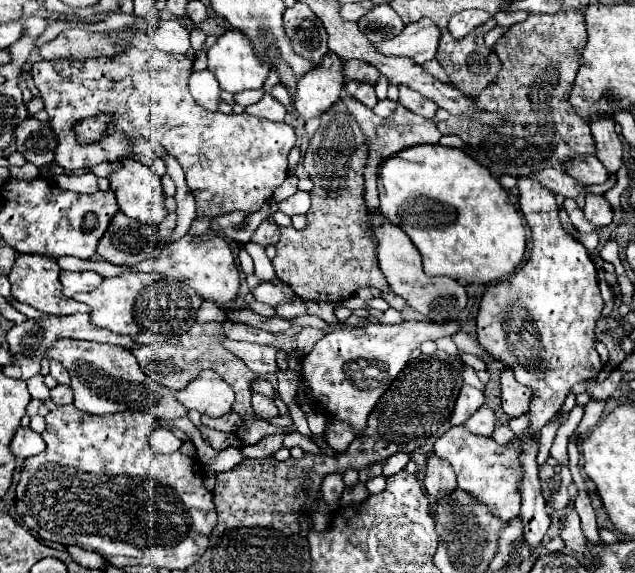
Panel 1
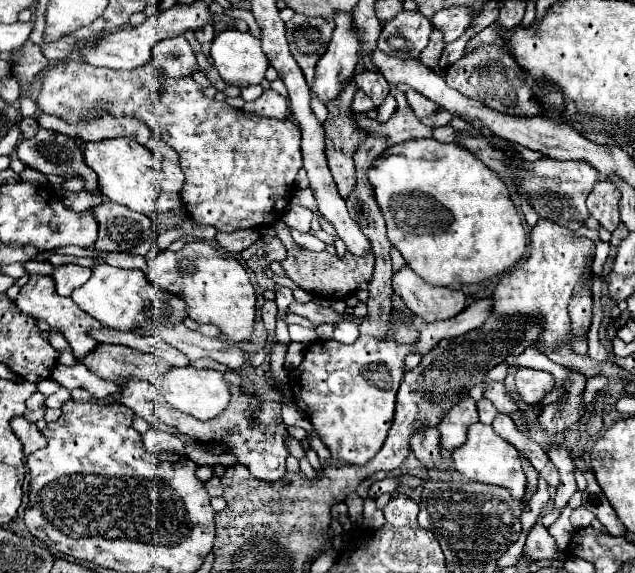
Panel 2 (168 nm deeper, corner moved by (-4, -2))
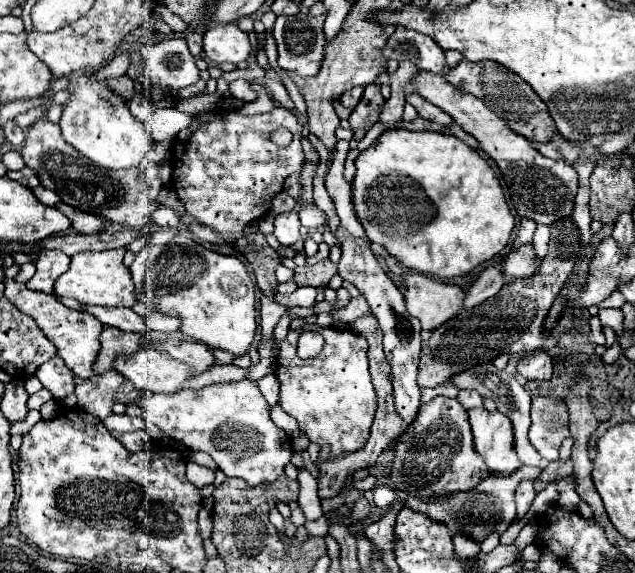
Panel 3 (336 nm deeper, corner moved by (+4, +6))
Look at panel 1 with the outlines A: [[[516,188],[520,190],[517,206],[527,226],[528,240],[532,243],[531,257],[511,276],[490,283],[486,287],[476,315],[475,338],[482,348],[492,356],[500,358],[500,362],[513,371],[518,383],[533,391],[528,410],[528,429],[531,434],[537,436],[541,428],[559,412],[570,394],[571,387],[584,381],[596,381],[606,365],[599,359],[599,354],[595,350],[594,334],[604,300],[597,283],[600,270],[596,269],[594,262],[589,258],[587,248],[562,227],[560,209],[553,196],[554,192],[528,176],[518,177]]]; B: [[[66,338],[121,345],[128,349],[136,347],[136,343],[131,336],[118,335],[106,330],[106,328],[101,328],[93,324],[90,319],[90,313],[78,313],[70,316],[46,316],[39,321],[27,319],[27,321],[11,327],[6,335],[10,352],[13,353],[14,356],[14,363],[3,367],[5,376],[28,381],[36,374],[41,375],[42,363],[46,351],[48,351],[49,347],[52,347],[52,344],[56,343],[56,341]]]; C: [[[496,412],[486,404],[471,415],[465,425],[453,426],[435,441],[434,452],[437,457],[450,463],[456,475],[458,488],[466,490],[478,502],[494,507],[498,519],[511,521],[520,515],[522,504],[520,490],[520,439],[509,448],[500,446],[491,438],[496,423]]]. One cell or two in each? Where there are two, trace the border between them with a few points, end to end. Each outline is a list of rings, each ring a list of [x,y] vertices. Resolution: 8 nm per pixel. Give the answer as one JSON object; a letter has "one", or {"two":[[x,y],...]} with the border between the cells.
{"A":"one","B":"one","C":{"two":[[464,426],[473,432],[489,437]]}}

